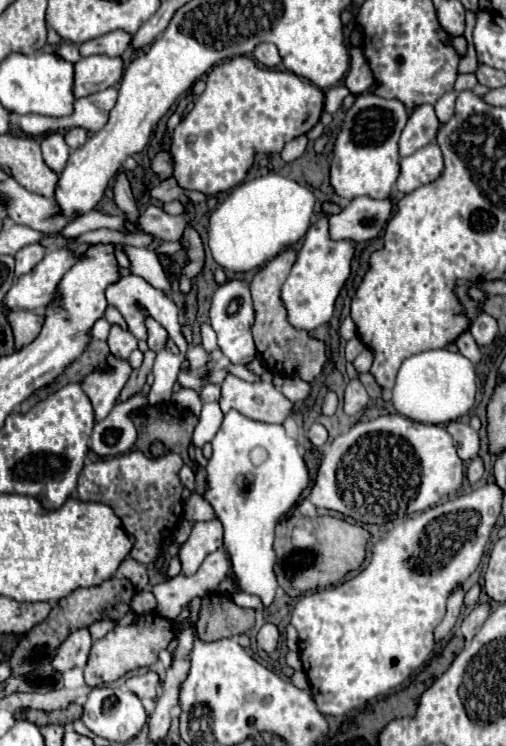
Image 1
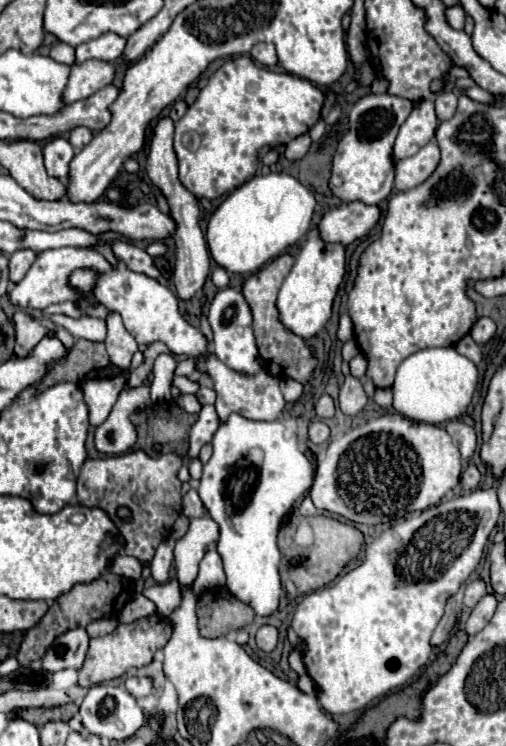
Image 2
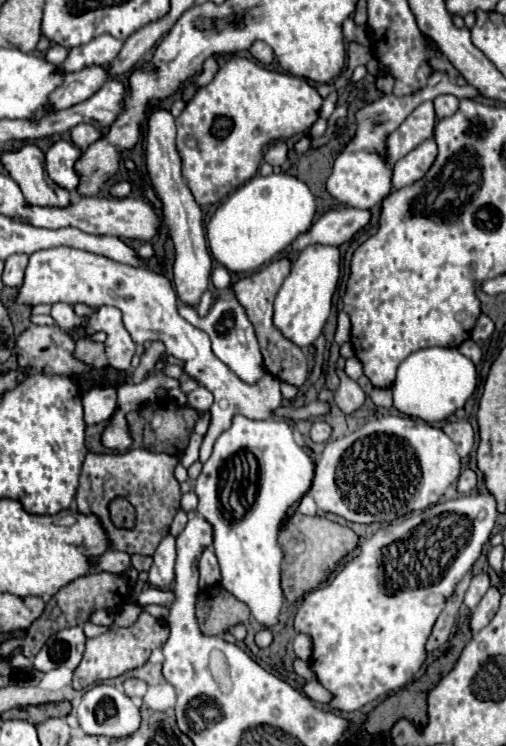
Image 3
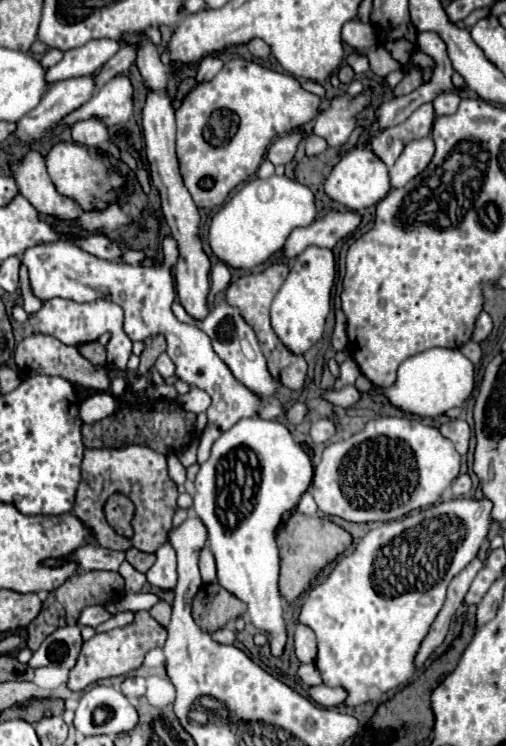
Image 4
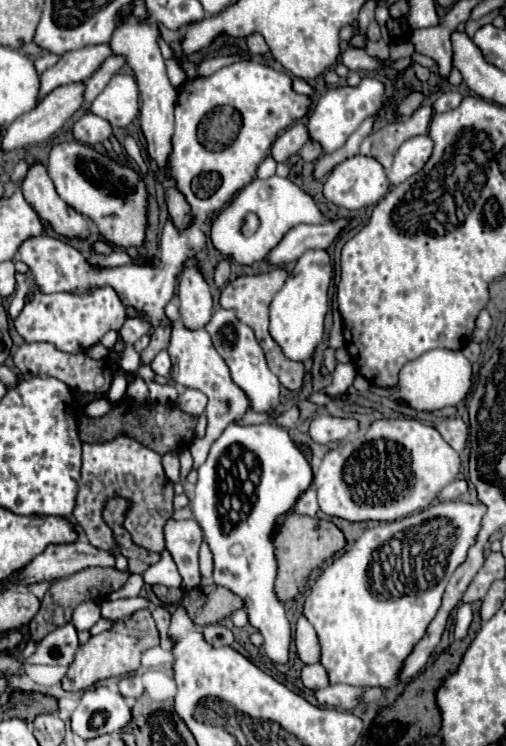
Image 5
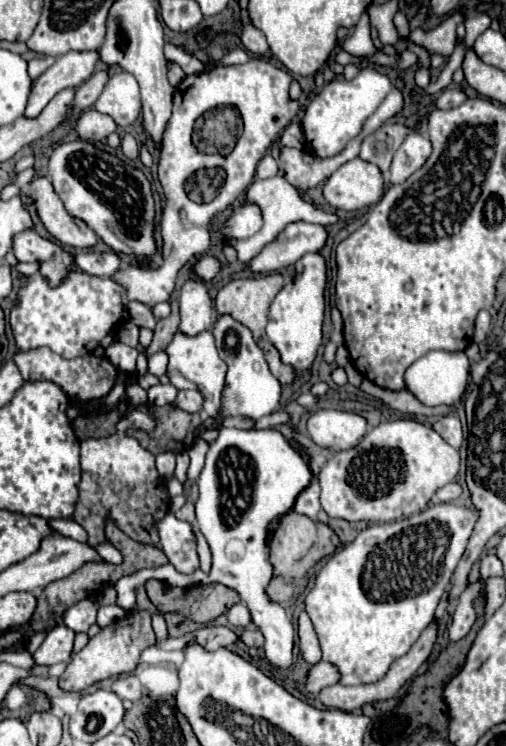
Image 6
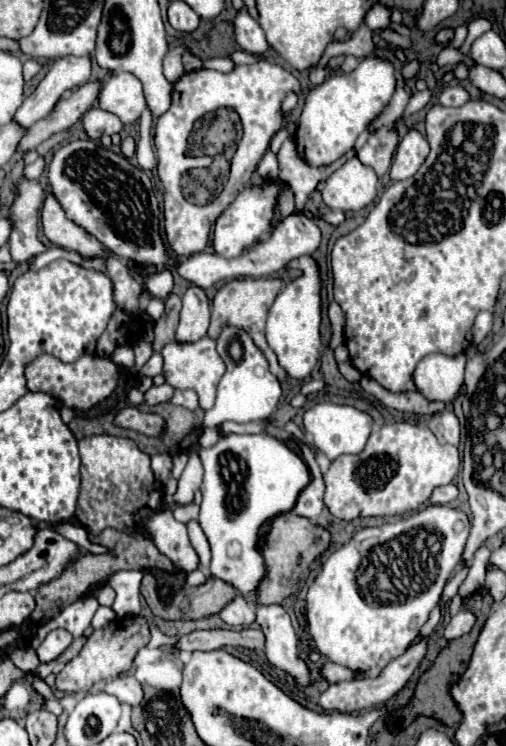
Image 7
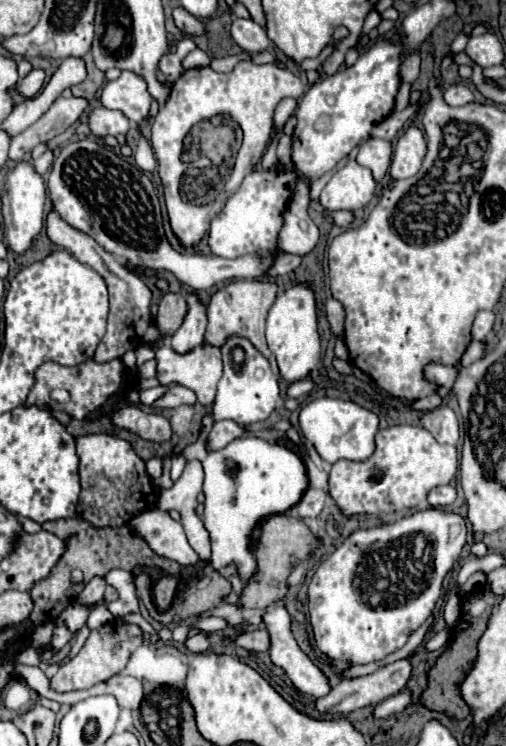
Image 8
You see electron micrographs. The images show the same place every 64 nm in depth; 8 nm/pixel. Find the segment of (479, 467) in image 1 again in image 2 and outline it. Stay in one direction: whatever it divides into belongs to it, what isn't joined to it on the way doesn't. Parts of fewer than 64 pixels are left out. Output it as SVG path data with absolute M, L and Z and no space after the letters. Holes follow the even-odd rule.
M474 462L468 464L468 468L464 470L460 482L462 482L462 488L464 488L464 490L472 490L472 488L478 486L478 482L480 482L480 472L478 472L478 468L476 468Z

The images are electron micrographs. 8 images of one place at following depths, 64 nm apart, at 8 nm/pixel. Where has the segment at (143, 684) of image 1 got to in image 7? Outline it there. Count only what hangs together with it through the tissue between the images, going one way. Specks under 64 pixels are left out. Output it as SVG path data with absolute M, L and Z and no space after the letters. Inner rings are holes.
M122 674L106 682L104 692L114 694L120 702L126 702L130 706L136 706L142 702L142 686L132 674Z

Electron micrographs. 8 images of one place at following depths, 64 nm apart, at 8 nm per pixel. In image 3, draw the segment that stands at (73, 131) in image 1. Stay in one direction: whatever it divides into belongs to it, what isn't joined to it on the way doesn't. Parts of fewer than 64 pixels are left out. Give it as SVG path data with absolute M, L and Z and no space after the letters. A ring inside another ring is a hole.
M78 124L72 128L72 142L80 150L88 148L98 138L100 138L100 132L92 124Z

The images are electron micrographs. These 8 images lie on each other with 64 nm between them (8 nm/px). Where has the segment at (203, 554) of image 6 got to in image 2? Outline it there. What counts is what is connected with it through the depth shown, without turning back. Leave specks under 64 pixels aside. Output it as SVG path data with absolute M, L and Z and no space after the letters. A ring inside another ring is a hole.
M210 550L200 562L198 576L192 582L192 592L200 596L200 592L204 590L220 588L224 584L226 584L226 576L224 576L224 564L220 560L220 554L216 550Z

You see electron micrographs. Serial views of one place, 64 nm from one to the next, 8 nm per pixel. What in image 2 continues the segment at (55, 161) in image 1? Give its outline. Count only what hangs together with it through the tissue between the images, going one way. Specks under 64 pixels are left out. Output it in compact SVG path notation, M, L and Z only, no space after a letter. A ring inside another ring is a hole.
M62 136L52 138L46 146L44 146L44 164L50 176L56 178L66 178L68 176L68 164L74 156L74 148L70 146L70 142Z

